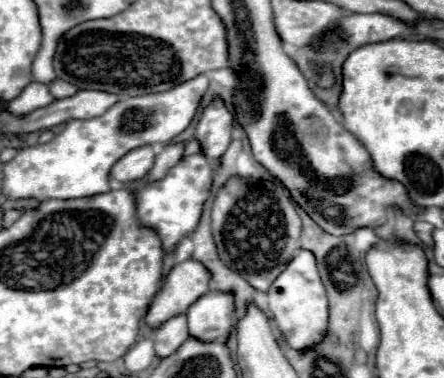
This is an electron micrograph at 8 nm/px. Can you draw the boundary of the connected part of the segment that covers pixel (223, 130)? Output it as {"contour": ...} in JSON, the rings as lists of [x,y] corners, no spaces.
{"contour":[[[215,99],[199,119],[195,139],[201,145],[201,153],[213,163],[213,167],[219,167],[219,161],[231,143],[231,123],[233,115],[225,109],[221,99]]]}

